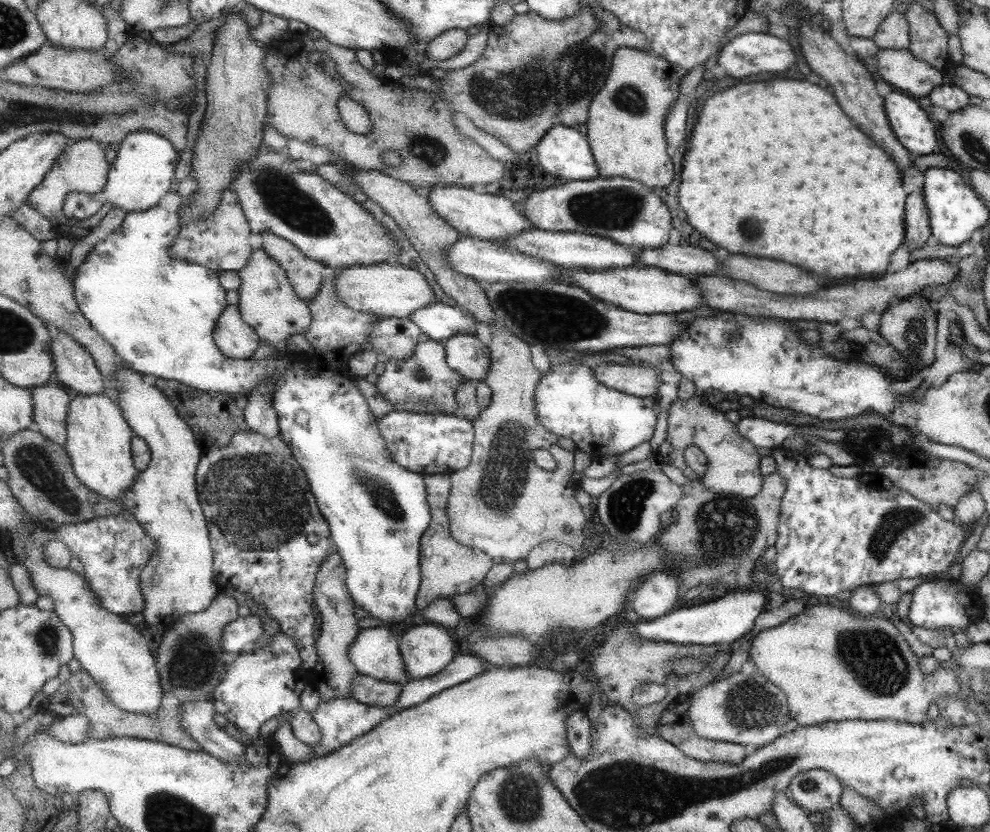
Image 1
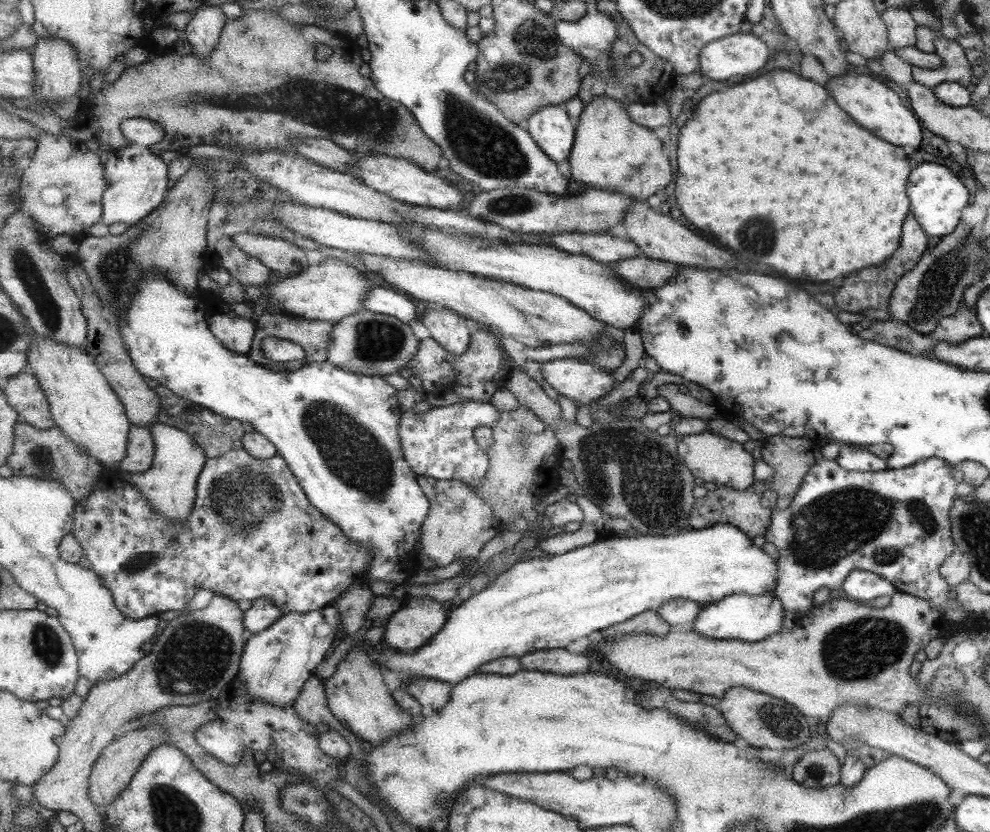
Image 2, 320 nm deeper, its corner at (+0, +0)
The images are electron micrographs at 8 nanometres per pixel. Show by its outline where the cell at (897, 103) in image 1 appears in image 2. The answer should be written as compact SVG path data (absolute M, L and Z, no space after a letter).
M852 73L841 78L828 78L827 88L831 88L831 96L835 96L835 100L839 100L839 104L843 104L843 108L847 108L847 112L851 112L851 116L855 116L859 124L863 124L863 128L871 128L875 136L883 136L883 140L895 146L919 144L921 132L919 132L917 118L913 116L911 110L907 110L901 104L897 94L891 92L881 82L871 80L869 75Z

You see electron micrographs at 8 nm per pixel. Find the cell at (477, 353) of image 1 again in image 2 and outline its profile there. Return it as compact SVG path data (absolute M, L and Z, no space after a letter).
M426 303L422 322L431 337L449 352L462 355L472 342L472 333L467 326L467 317L437 303Z

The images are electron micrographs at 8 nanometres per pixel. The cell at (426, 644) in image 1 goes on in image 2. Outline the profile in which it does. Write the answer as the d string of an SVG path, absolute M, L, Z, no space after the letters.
M429 596L405 597L403 600L407 604L383 623L387 624L384 641L392 650L411 654L433 640L449 619L443 604Z

